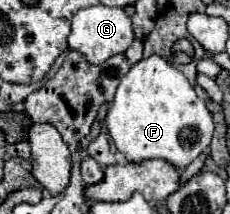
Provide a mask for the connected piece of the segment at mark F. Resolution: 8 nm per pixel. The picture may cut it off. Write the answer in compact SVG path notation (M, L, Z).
M150 55L146 59L140 59L122 77L122 81L116 89L114 101L110 103L110 109L106 115L106 127L112 135L118 151L126 157L128 163L142 163L148 159L164 159L170 165L176 165L178 171L184 171L200 153L208 151L212 131L214 131L212 115L206 109L206 103L194 93L194 87L188 83L188 79L182 75L182 71L174 69L160 55Z

